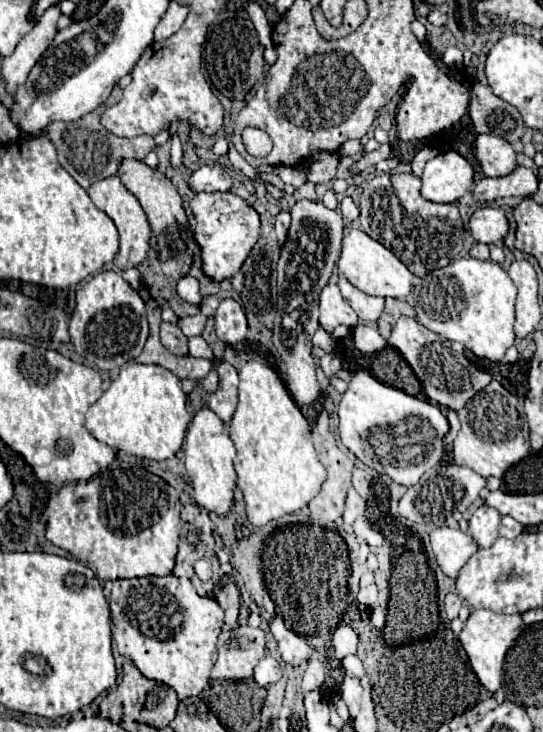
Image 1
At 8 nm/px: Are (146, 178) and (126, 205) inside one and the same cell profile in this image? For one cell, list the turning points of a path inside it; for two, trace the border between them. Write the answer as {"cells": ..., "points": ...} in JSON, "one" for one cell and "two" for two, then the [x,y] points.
{"cells":"two","points":[[118,174],[123,185],[135,195],[136,200],[141,204],[145,215],[147,215],[151,230],[150,250],[148,250],[145,260],[136,267]]}

